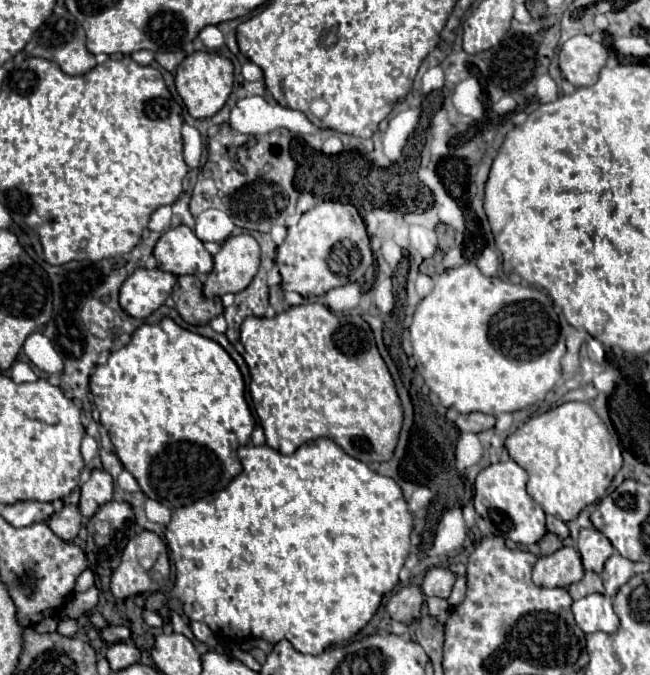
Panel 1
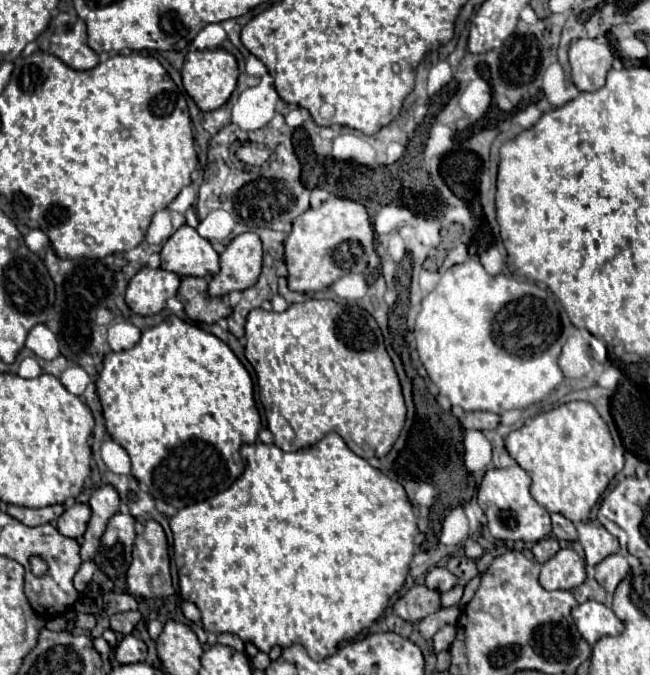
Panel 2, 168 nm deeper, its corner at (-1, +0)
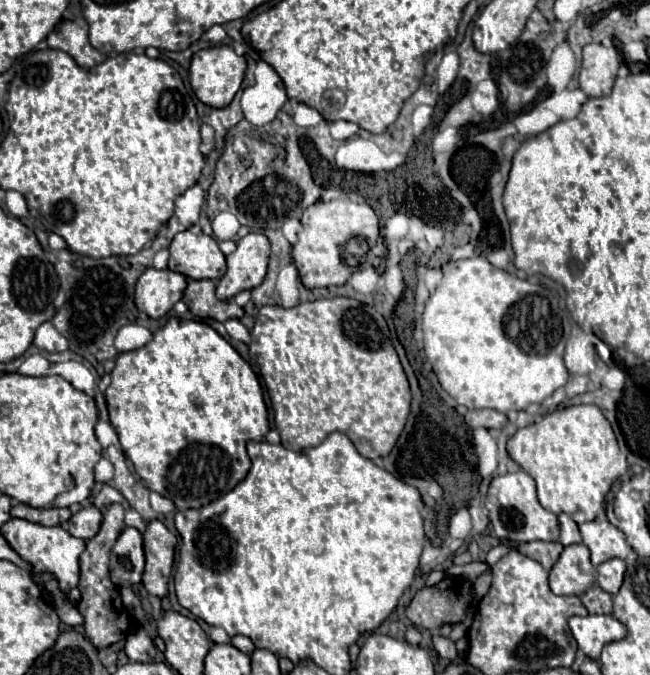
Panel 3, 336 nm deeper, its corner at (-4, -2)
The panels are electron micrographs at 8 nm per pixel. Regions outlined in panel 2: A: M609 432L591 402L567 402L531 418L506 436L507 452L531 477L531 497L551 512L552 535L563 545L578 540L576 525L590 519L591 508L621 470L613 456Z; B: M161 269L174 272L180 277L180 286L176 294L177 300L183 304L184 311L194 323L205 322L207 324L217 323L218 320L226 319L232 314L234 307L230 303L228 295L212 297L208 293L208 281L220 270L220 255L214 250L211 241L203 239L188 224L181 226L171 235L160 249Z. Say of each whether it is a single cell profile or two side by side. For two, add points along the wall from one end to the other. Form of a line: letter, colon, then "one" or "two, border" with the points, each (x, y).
A: two, border (551, 513), (560, 513), (575, 525)
B: two, border (180, 277), (192, 275), (205, 277), (208, 280)

